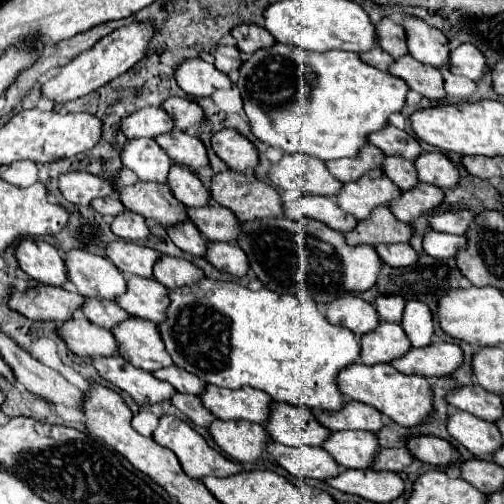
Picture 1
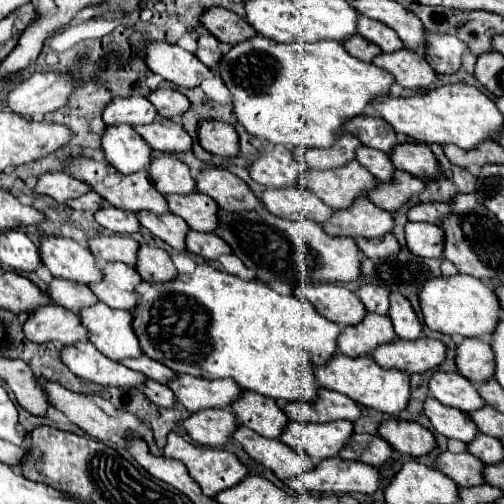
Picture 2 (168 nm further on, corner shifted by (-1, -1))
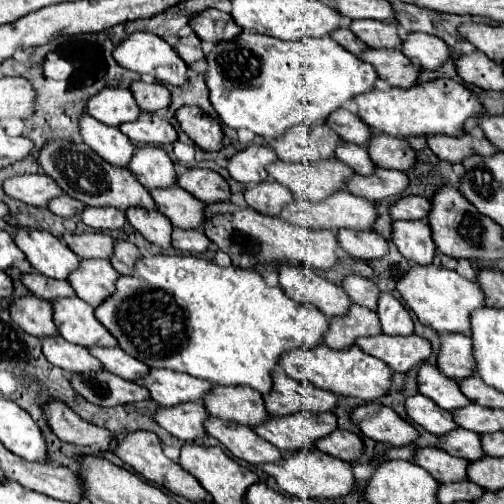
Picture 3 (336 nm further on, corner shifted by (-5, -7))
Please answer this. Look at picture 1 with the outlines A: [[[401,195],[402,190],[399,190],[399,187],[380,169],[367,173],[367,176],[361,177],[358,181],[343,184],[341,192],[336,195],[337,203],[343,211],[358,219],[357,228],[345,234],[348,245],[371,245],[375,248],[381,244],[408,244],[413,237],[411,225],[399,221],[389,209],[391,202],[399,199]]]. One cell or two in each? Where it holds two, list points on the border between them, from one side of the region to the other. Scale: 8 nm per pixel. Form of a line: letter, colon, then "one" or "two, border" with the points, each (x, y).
A: two, border (388, 207), (381, 205), (376, 207), (368, 216), (358, 221)

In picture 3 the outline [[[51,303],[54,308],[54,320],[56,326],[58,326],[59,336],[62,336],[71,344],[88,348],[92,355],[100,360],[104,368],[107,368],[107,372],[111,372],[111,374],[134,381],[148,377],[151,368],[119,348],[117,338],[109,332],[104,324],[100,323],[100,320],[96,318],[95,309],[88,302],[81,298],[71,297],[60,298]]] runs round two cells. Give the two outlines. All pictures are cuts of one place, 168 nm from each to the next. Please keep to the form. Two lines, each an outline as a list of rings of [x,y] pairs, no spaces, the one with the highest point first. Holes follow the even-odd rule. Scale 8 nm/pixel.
[[[60,298],[51,302],[59,336],[88,349],[119,348],[117,338],[96,318],[95,309],[81,298]]]
[[[94,347],[89,351],[100,360],[104,368],[107,368],[107,372],[120,376],[120,378],[136,381],[148,377],[148,374],[150,374],[150,367],[129,356],[122,348]]]

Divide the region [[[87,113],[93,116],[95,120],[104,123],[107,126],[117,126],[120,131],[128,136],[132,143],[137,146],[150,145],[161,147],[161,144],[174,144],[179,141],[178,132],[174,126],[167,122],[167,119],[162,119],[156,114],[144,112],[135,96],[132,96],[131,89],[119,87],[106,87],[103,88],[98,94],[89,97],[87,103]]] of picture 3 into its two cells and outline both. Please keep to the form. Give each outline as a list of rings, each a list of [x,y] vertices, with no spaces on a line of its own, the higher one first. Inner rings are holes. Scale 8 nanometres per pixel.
[[[119,87],[103,88],[89,97],[87,113],[107,126],[117,126],[139,120],[142,109],[132,96],[131,89]]]
[[[144,111],[140,114],[139,120],[124,123],[119,128],[137,146],[161,147],[161,144],[168,145],[179,141],[177,130],[167,119]]]

